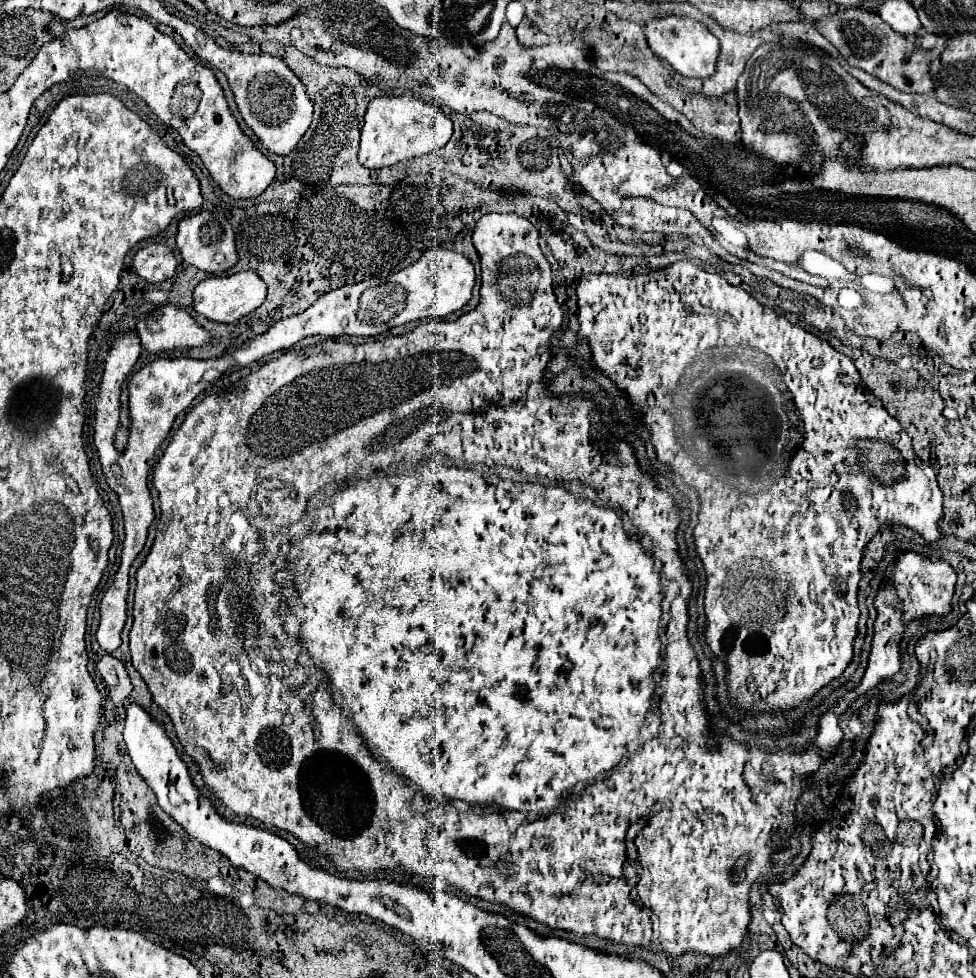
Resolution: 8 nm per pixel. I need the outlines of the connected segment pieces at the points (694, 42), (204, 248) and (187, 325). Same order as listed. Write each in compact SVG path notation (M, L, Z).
M667 17L661 21L651 21L643 27L649 47L655 55L663 57L677 73L687 79L709 79L717 71L717 61L721 57L721 43L715 35L711 35L705 25L691 19Z
M197 213L187 219L179 221L179 233L177 233L177 247L181 251L181 257L187 265L193 265L205 273L221 275L237 265L237 249L235 249L235 235L229 225L229 221L219 213Z
M163 305L145 319L139 319L137 333L141 345L153 355L205 347L213 341L207 329L199 327L187 311L175 305Z

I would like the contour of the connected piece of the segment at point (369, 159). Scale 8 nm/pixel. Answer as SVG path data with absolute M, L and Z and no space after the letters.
M409 95L403 97L377 97L369 103L365 113L365 123L361 129L359 163L367 169L391 167L399 161L423 157L447 145L453 135L453 125L449 117L435 105Z

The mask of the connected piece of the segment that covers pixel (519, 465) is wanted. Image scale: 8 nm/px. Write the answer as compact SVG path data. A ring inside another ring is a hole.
M487 213L487 215L483 215L479 221L477 221L477 225L475 225L475 233L473 233L473 245L475 245L475 249L477 249L477 253L479 253L479 257L481 257L481 301L479 301L479 305L473 309L473 311L469 311L467 315L463 315L463 317L459 317L457 321L429 321L429 323L423 323L423 325L419 325L419 327L415 327L411 333L407 333L407 335L399 335L399 337L385 337L385 339L377 339L377 341L369 341L369 343L361 343L361 345L351 345L351 343L345 343L345 341L337 341L337 339L327 339L325 343L319 343L319 345L313 345L313 347L307 347L307 349L301 349L301 351L289 351L289 353L285 353L285 355L281 355L279 359L273 359L271 363L267 363L267 365L263 365L263 367L259 367L259 369L255 369L249 377L245 377L245 379L241 379L235 387L233 387L233 391L231 393L225 393L225 395L209 395L209 397L205 397L191 413L187 413L187 417L185 417L185 421L183 421L183 425L179 427L179 431L171 437L171 443L169 443L169 447L165 449L165 453L163 453L163 457L159 459L159 463L155 465L155 471L153 471L153 487L159 491L159 501L161 501L161 519L159 519L159 525L157 525L157 535L155 535L155 541L153 541L153 547L151 547L151 551L149 551L149 555L147 555L147 559L145 559L145 563L137 569L137 573L135 573L135 577L137 577L137 589L135 589L135 607L133 607L133 627L131 627L131 633L129 633L129 647L131 647L131 659L133 659L133 667L141 673L141 677L143 677L143 681L147 683L147 687L149 687L149 691L151 691L151 695L153 695L153 701L157 703L157 707L163 711L163 713L167 713L167 717L173 721L173 727L175 727L175 733L177 733L177 739L179 739L179 743L183 745L183 749L187 751L187 755L195 761L195 765L199 767L199 773L201 773L201 777L203 777L203 783L209 787L209 791L225 805L225 809L229 809L233 815L239 815L239 817L251 817L251 819L255 819L255 821L259 821L259 823L263 823L263 825L273 825L273 827L279 827L279 829L283 829L283 831L289 831L289 833L293 833L307 849L319 849L321 847L321 855L323 857L327 857L331 863L333 863L333 867L339 871L339 873L359 873L361 877L365 877L365 879L369 879L369 877L377 877L377 875L395 875L395 873L411 873L411 875L415 875L415 877L427 877L427 879L431 879L431 883L433 885L449 885L449 887L455 887L455 889L459 889L459 891L463 891L465 895L471 895L471 897L479 897L479 899L483 899L483 901L489 901L489 903L501 903L501 905L505 905L513 915L523 915L523 917L527 917L527 919L533 919L533 921L537 921L537 923L543 923L543 925L547 925L549 929L553 929L553 931L567 931L567 933L573 933L573 935L577 935L577 937L583 937L583 935L597 935L599 939L607 939L607 941L613 941L613 943L621 943L623 947L645 947L645 949L649 949L649 951L665 951L667 955L683 955L683 953L689 953L689 951L693 951L693 953L699 953L699 955L705 955L705 957L711 957L711 959L719 959L719 957L727 957L731 951L737 951L737 949L741 949L741 945L743 945L743 941L747 939L747 935L749 935L749 923L751 923L751 919L753 919L753 915L751 915L751 903L749 903L749 891L751 891L751 885L759 879L759 877L763 877L763 875L769 875L771 873L771 869L773 869L773 855L777 853L777 851L785 851L787 847L789 847L789 842L791 837L795 833L795 827L793 827L793 819L795 819L795 805L797 805L797 799L799 799L799 795L807 789L807 781L821 769L821 765L823 763L827 763L827 761L831 761L837 753L839 753L839 747L841 747L841 743L843 743L843 731L841 731L841 727L839 727L839 718L845 712L845 710L852 704L859 695L865 695L867 691L871 691L871 689L875 689L877 685L881 685L881 683L885 683L887 679L891 679L891 677L895 677L899 671L901 671L901 663L903 663L903 655L901 655L901 641L903 641L903 635L905 635L905 631L907 631L907 625L911 623L911 621L915 621L915 619L921 619L921 617L927 617L927 615L939 615L939 617L945 617L945 615L949 615L953 609L951 609L951 599L953 599L953 593L955 593L955 579L957 579L957 575L955 575L955 571L945 563L945 561L931 561L931 559L925 559L925 557L919 557L919 555L915 555L915 553L899 553L899 561L897 561L897 565L893 567L893 571L891 571L891 575L893 575L893 579L895 579L895 603L891 601L891 603L875 603L877 607L881 607L881 609L877 609L877 621L875 621L875 637L873 637L873 643L871 643L871 655L869 655L869 665L867 665L867 671L865 671L865 675L863 675L863 679L861 679L861 685L859 687L855 687L848 692L846 692L838 701L836 706L831 710L827 711L826 713L821 715L821 723L819 723L819 739L815 739L813 744L808 747L804 747L801 751L802 753L788 753L786 750L778 749L775 751L769 751L769 749L743 749L741 745L737 745L737 743L733 743L729 737L721 737L719 739L719 749L711 749L711 747L715 747L717 745L717 741L715 739L707 739L705 737L705 729L707 729L707 717L705 717L705 711L703 711L703 703L701 703L701 699L703 699L703 693L701 693L701 681L699 681L699 661L697 661L697 657L695 657L695 653L693 653L693 649L689 647L689 641L687 641L687 637L685 637L685 629L687 629L687 597L689 597L689 593L691 593L691 585L689 585L689 579L687 579L687 573L685 573L685 569L683 569L683 563L681 563L681 559L677 557L677 553L675 553L675 549L677 549L677 543L675 543L675 529L677 529L677 525L679 525L679 515L677 515L677 509L675 509L675 503L671 503L671 507L667 507L667 493L663 493L663 491L659 491L655 485L653 485L653 481L643 473L643 471L639 471L639 467L637 467L637 463L635 463L635 459L633 459L633 449L629 447L629 445L625 445L625 443L619 443L619 441L613 441L611 443L611 447L597 447L597 443L593 443L591 441L591 435L589 435L589 423L591 423L591 419L587 419L587 399L579 399L579 397L569 397L569 399L553 399L553 397L549 397L541 387L541 377L543 377L543 371L545 371L545 365L547 365L547 361L549 361L549 337L551 337L551 333L561 325L561 321L563 321L563 315L561 315L561 307L557 305L557 301L555 301L555 293L553 293L553 277L551 277L551 267L549 267L549 263L547 263L547 259L543 257L543 253L541 253L541 249L539 249L539 243L537 243L537 239L539 239L539 231L525 219L525 217L519 217L519 215L505 215L505 213ZM439 453L443 453L443 459L445 461L449 461L449 463L445 463L443 459L435 459L435 455L439 455ZM499 465L509 465L509 467L513 467L513 469L517 469L517 471L521 471L521 473L525 473L527 475L527 479L531 481L531 479L549 479L551 483L549 485L535 485L535 483L507 483L507 481L489 481L489 479L483 479L479 473L475 473L475 471L471 471L471 469L477 469L477 471L483 471L483 473L487 473L487 471L493 471L493 469L497 469ZM401 467L405 467L405 469L413 469L415 467L415 471L411 471L411 473L403 473L403 471L397 471L397 473L393 473L395 469L401 469ZM576 479L582 480L584 483L589 483L593 486L593 489L597 491L597 499L601 500L601 503L605 503L607 507L593 507L593 503L581 503L581 501L577 501L577 499L573 499L573 495L569 495L569 491L565 491L565 487L553 487L553 483L561 483L561 481L567 481L567 483L571 483L571 481L575 481ZM327 485L333 485L333 487L337 487L335 491L327 491ZM609 507L613 507L617 513L621 513L623 517L629 517L629 525L633 527L633 533L637 533L643 541L647 541L647 549L651 549L651 555L663 565L663 577L665 579L673 579L673 581L679 581L679 583L683 583L683 595L679 595L676 597L671 603L671 609L669 609L669 615L671 615L671 619L669 619L669 623L663 627L663 633L667 635L667 641L665 641L665 649L663 649L663 661L661 661L661 643L659 643L659 633L661 633L661 599L663 599L663 593L661 593L661 589L659 589L659 581L661 581L661 575L659 575L659 571L655 569L655 565L653 565L653 559L645 553L645 549L639 545L639 539L637 539L637 535L631 535L631 537L627 537L625 533L623 533L623 521L621 521L621 517L613 511L613 509L609 509ZM293 555L293 563L289 563L289 557ZM657 665L659 665L659 703L657 703L657 719L659 719L659 735L657 737L653 737L653 739L648 740L645 742L639 749L635 749L635 753L627 759L625 766L617 767L617 771L611 771L609 773L609 777L606 779L606 783L594 783L593 785L588 786L587 788L583 789L579 793L579 797L575 799L571 795L565 798L565 795L571 791L571 787L573 785L577 785L577 783L581 783L581 781L591 781L593 777L597 777L597 775L601 775L601 773L607 773L611 767L615 767L623 757L625 757L625 753L627 753L627 745L629 745L629 739L635 739L637 737L637 729L643 725L643 721L645 721L645 713L651 709L651 699L653 699L653 681L655 681L655 669L657 669ZM455 800L462 800L467 801L467 803L473 803L474 806L466 811L461 812L457 811L455 807L453 807L453 802ZM561 801L565 802L565 813L563 815L559 815L559 817L547 817L547 819L539 819L537 823L541 823L541 827L531 827L529 829L529 825L533 825L533 823L521 823L516 830L516 832L511 832L507 825L507 819L505 817L512 817L512 811L520 811L523 813L543 813L543 811L553 811L553 809L557 809L559 805L561 805ZM657 809L661 809L661 811L657 814L653 813L653 817L649 817L647 819L647 823L641 827L641 831L639 831L639 835L635 837L635 847L637 847L637 853L639 853L639 879L637 879L637 885L635 885L635 891L637 891L637 899L643 903L643 905L635 905L635 901L629 897L631 895L631 885L627 883L627 881L623 881L621 879L621 865L625 865L625 835L627 835L627 829L629 829L629 823L633 821L633 819L637 819L637 817L641 817L641 815L645 815L645 813L651 813L651 811L657 811ZM741 855L749 855L749 859L751 861L747 861L745 863L745 871L741 873L741 875L735 875L733 877L733 867L735 867L735 863L737 863L737 859L741 859Z

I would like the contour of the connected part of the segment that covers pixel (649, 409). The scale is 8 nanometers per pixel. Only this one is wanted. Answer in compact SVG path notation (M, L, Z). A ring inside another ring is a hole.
M687 259L673 263L663 271L651 271L651 273L645 273L645 275L631 275L631 277L619 277L619 275L607 275L607 273L599 273L599 275L587 273L587 275L583 275L579 279L579 285L577 285L577 305L579 305L579 311L577 311L577 317L579 317L577 341L581 341L581 339L589 341L593 369L597 373L609 377L619 391L627 393L627 397L633 403L635 421L639 425L643 425L647 433L651 433L651 441L653 441L653 447L655 447L655 453L657 453L657 461L661 465L665 465L665 467L671 467L671 473L679 475L691 489L697 489L697 493L701 497L699 523L693 529L693 541L695 541L695 553L703 563L703 571L705 571L705 579L707 579L705 581L705 615L707 615L705 641L707 641L711 653L715 655L715 659L723 661L725 667L727 667L727 693L729 693L731 699L735 695L741 695L743 691L747 691L751 697L755 697L759 693L759 709L737 709L739 719L755 719L759 715L787 717L799 705L811 703L819 695L819 691L823 687L829 687L835 679L839 679L853 661L853 645L855 645L855 639L857 639L857 621L859 621L859 615L861 615L859 613L859 603L857 603L859 581L863 577L861 559L863 559L863 551L865 551L867 543L879 533L879 529L883 525L905 527L905 529L921 535L927 543L933 543L933 541L937 541L941 537L939 521L943 519L943 495L941 495L941 491L937 487L935 471L915 455L913 445L911 445L911 437L903 431L899 421L885 411L883 403L875 395L869 393L869 389L863 385L863 379L861 379L857 367L853 365L853 361L849 357L837 353L825 339L819 339L817 335L807 333L805 329L789 323L785 317L777 315L771 307L761 305L747 291L729 285L721 275L707 273L707 271L699 269L697 265L693 265L691 261L687 261ZM724 345L734 348L731 351L726 351ZM723 357L737 357L737 361L753 361L761 369L769 371L777 385L783 387L784 384L789 387L789 391L793 393L793 401L797 405L797 411L801 411L801 425L805 427L803 447L801 449L811 451L811 447L815 447L815 455L819 455L819 457L805 457L807 465L797 465L795 461L799 461L799 459L793 457L787 473L783 473L781 479L777 479L777 483L773 483L769 489L763 489L761 481L753 483L753 475L747 475L747 473L743 473L739 477L731 475L731 477L719 479L717 473L705 471L699 463L695 463L695 459L691 457L689 447L681 445L679 435L675 431L674 424L671 423L671 415L667 413L667 407L671 403L671 391L675 389L675 385L679 381L679 384L687 385L695 375L699 375L701 371L705 371L707 367L711 367L715 361L719 361ZM685 369L693 370L692 373L690 372L690 376L689 373L688 376L685 374Z

